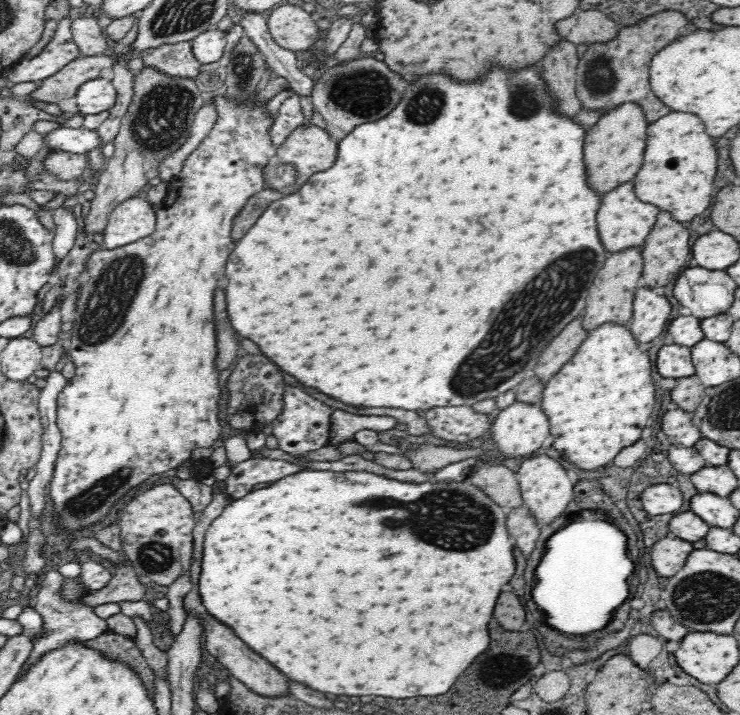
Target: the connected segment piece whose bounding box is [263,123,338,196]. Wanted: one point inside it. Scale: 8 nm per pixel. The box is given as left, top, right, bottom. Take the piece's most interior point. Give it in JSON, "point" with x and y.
{"point":[309,148]}

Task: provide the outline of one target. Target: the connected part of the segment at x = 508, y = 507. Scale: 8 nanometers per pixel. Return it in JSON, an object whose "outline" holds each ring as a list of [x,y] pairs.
{"outline":[[[483,464],[472,469],[468,479],[507,514],[524,506],[516,473],[502,464]]]}

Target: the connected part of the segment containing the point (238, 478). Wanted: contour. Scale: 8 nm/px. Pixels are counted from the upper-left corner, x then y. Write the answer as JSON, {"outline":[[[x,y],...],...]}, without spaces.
{"outline":[[[248,459],[232,467],[225,480],[226,494],[233,500],[240,500],[254,492],[258,484],[275,483],[285,476],[297,473],[300,466],[275,459]]]}

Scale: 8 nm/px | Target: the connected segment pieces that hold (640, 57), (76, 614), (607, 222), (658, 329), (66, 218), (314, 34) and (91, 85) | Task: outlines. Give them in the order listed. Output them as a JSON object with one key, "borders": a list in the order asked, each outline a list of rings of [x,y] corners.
{"borders":[[[[668,10],[649,16],[631,27],[619,30],[618,36],[607,43],[591,44],[579,58],[576,67],[575,91],[585,111],[607,113],[624,103],[636,103],[644,111],[646,123],[652,124],[669,113],[668,107],[652,92],[649,81],[649,66],[652,57],[665,46],[680,37],[694,32],[697,28],[682,12]]],[[[50,570],[44,575],[43,589],[38,594],[34,594],[34,598],[28,604],[28,606],[33,606],[42,615],[44,621],[44,624],[42,624],[43,632],[36,637],[30,638],[32,639],[32,652],[26,658],[26,662],[22,664],[22,670],[18,672],[18,676],[14,681],[22,678],[22,675],[48,652],[62,648],[72,641],[88,640],[101,636],[108,630],[108,622],[94,612],[94,607],[84,603],[66,603],[60,597],[62,578],[63,576],[59,571]]],[[[634,181],[621,184],[616,190],[608,192],[602,198],[602,206],[598,210],[598,232],[607,254],[622,252],[629,248],[642,247],[656,222],[660,209],[652,204],[644,203],[634,193]]],[[[640,286],[633,300],[631,320],[628,329],[638,340],[638,346],[652,342],[664,332],[670,320],[670,303],[664,295],[659,296],[648,287]]],[[[63,207],[57,208],[52,213],[52,218],[56,223],[56,233],[53,236],[54,268],[52,274],[56,274],[59,262],[72,250],[76,232],[78,232],[78,223],[72,213],[68,213]]],[[[285,2],[276,6],[265,17],[273,39],[284,48],[303,56],[303,51],[311,52],[311,47],[320,37],[320,28],[299,5]]],[[[98,77],[78,86],[73,98],[77,102],[77,111],[83,115],[98,114],[114,106],[117,90],[108,80]]]]}

